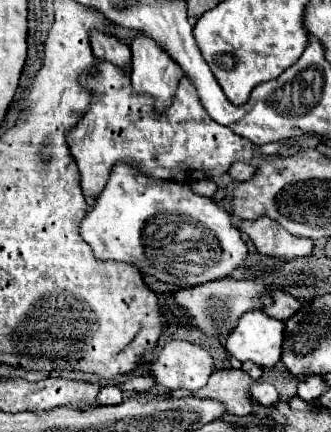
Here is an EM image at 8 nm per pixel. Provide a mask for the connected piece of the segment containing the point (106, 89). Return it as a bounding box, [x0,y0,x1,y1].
[67,63,253,199]

